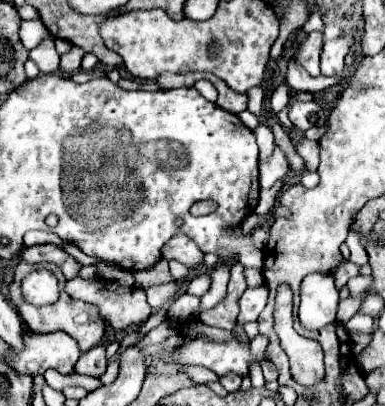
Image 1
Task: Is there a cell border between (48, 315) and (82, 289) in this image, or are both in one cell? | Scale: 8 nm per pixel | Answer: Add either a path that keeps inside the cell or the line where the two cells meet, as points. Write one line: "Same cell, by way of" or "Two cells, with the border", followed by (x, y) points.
Two cells, with the border (67, 280), (65, 292), (74, 299), (93, 303), (98, 308), (100, 315), (107, 321), (109, 327)

